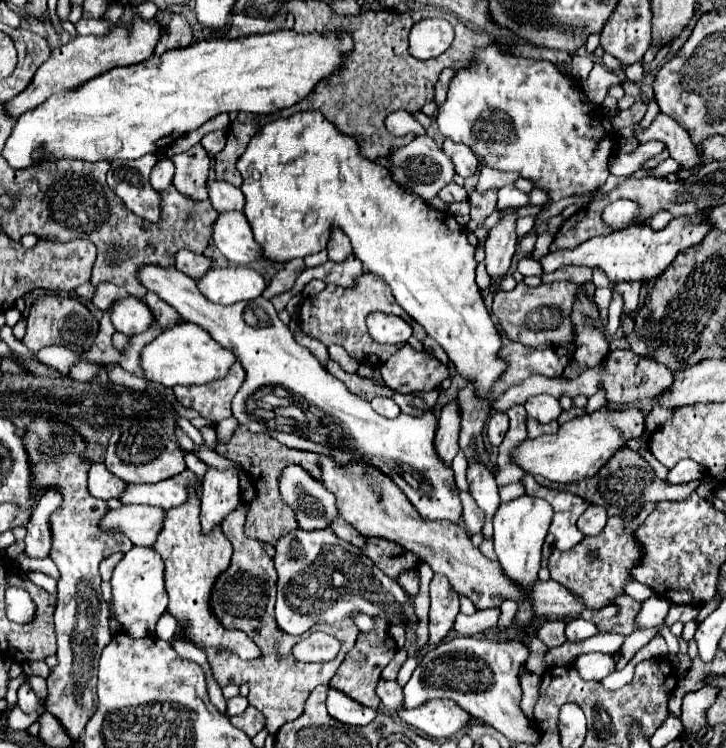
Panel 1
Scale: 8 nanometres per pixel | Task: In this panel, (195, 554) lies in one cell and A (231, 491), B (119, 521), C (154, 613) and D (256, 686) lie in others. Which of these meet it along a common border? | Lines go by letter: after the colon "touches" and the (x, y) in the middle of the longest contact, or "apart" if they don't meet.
A: touches (199, 519)
B: touches (161, 528)
C: touches (164, 575)
D: touches (221, 621)

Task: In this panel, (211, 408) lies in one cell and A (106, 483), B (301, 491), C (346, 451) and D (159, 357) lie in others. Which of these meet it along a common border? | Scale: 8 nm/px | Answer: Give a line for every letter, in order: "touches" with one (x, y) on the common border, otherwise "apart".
A: apart
B: apart
C: touches (239, 388)
D: touches (209, 382)

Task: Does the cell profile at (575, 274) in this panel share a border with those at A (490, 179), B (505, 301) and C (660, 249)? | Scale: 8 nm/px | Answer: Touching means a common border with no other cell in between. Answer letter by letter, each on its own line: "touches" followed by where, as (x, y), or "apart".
A: apart
B: touches (566, 280)
C: touches (570, 265)

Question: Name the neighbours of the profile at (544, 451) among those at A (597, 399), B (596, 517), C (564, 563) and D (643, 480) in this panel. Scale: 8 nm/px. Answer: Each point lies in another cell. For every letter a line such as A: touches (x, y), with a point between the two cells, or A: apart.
A: touches (596, 409)
B: apart
C: apart
D: touches (601, 466)

